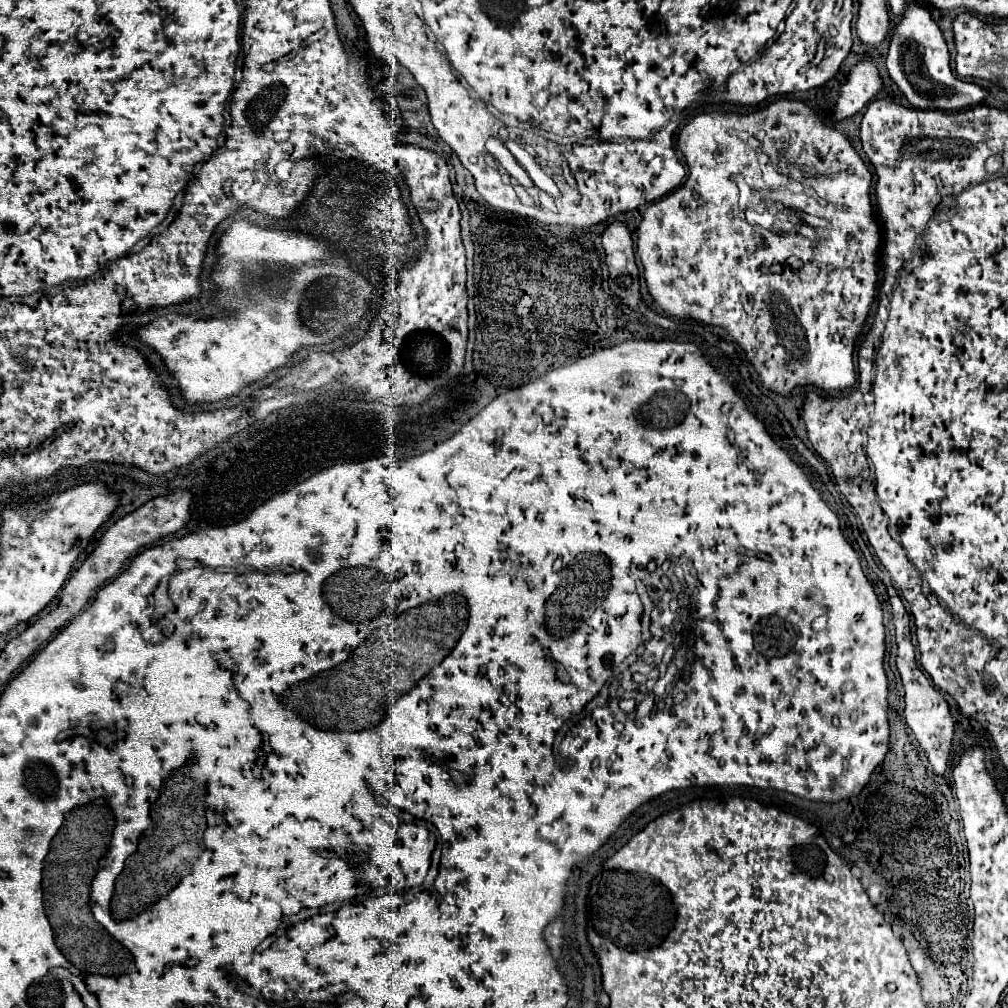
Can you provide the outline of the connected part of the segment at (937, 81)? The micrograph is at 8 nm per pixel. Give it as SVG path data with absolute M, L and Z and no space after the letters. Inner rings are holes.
M907 7L901 23L891 35L889 55L887 55L889 77L899 85L909 103L917 109L939 109L939 111L963 111L983 105L989 95L987 89L977 83L963 81L957 77L949 65L949 47L943 39L941 29L931 19L925 7Z

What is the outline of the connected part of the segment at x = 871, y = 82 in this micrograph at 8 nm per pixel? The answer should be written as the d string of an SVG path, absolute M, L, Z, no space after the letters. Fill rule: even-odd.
M869 61L857 63L851 69L847 83L841 89L841 97L835 105L835 119L845 119L861 111L879 89L881 89L881 79L877 67Z

